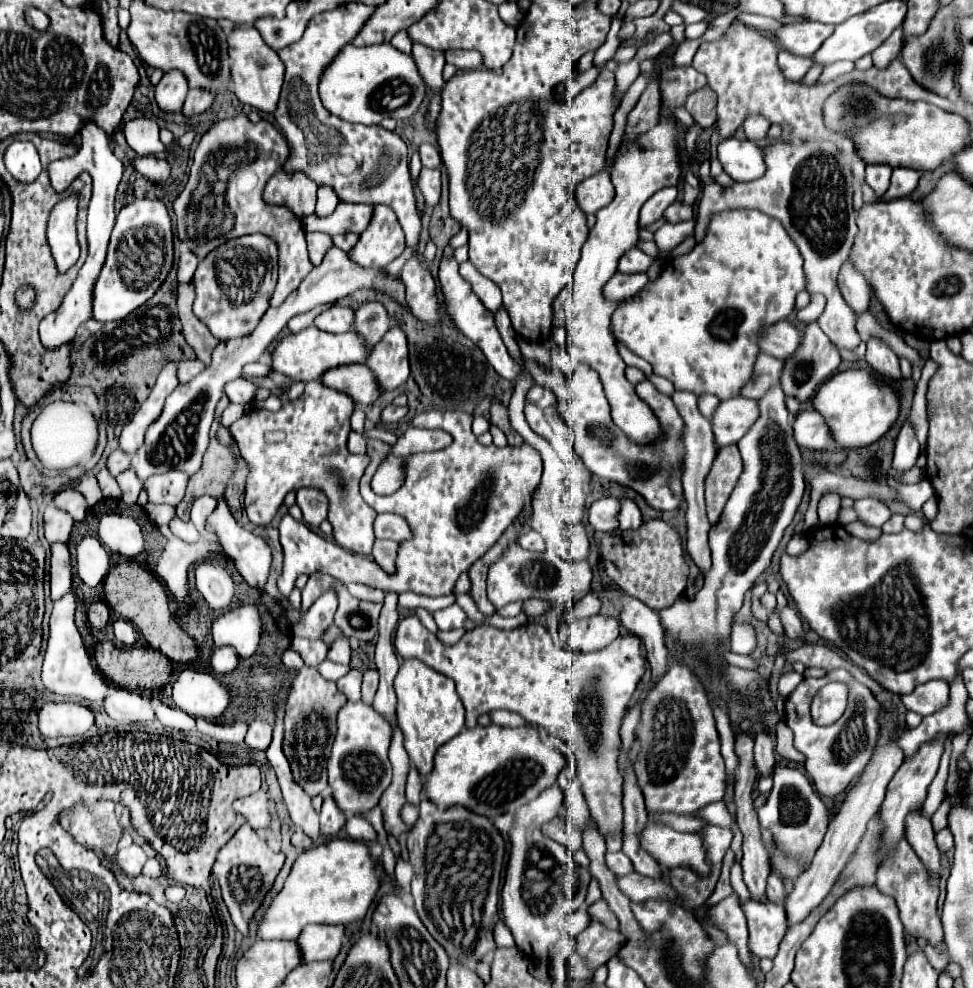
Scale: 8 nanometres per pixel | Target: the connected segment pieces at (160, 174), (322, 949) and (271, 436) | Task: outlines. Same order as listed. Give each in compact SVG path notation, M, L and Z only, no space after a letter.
M149 155L149 157L143 157L143 159L135 159L133 165L143 177L147 177L147 181L151 185L159 185L159 183L167 181L169 175L171 175L171 165L165 157Z
M307 925L297 939L303 951L303 963L335 959L341 951L347 925Z
M311 381L305 385L305 393L299 399L295 401L283 399L283 407L279 411L271 413L271 411L255 409L231 425L231 433L235 441L239 443L241 457L249 465L245 507L247 507L249 521L253 525L269 525L277 509L283 505L283 499L289 491L301 489L301 487L317 487L317 489L323 489L325 495L329 497L329 521L333 525L333 539L347 551L353 551L359 555L371 555L371 547L375 541L373 521L377 513L363 501L359 493L359 479L369 459L367 455L353 455L353 453L349 455L347 451L347 435L351 431L349 419L353 411L355 411L355 401L347 393L325 387L321 381Z

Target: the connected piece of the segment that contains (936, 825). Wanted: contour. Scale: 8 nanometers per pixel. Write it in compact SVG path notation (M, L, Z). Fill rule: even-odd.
M945 801L945 803L937 809L937 813L935 813L933 819L931 819L933 831L941 831L941 829L947 825L947 813L949 813L949 809L951 809L951 803L949 803L949 801Z

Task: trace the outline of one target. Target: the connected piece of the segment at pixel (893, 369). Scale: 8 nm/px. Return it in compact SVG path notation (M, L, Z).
M871 337L867 341L867 355L865 361L883 377L891 377L891 379L901 379L901 371L899 371L899 359L893 353L893 349L883 343L879 337Z

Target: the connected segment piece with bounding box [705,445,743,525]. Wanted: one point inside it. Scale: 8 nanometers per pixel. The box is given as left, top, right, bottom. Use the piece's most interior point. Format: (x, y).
(727, 467)

